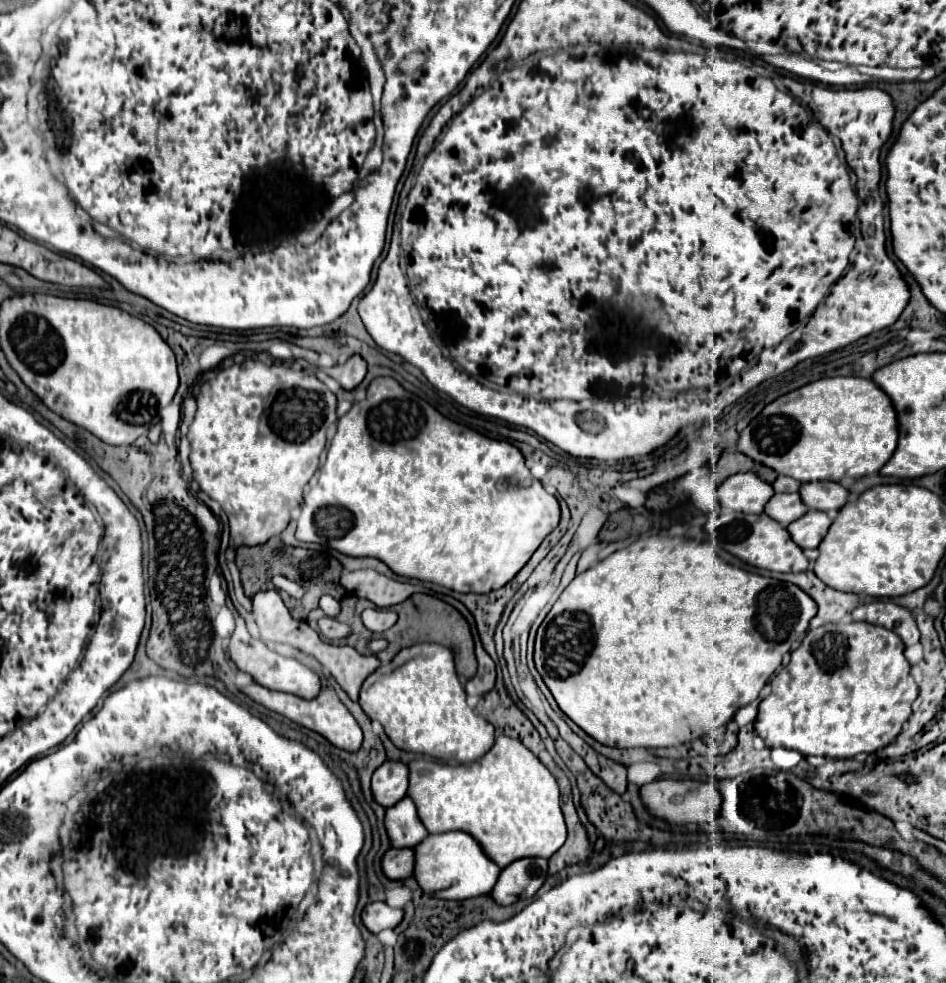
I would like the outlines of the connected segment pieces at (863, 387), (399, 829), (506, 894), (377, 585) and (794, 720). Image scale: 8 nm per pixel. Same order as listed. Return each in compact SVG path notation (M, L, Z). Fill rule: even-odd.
M825 377L791 391L769 403L743 429L737 449L755 461L775 469L779 475L807 481L841 481L843 477L863 477L877 473L893 455L899 439L897 413L891 399L871 379L861 377Z
M409 797L385 811L385 829L393 847L415 847L429 835Z
M529 857L517 859L507 865L497 879L497 885L491 889L491 897L497 905L511 905L517 899L529 899L537 893L547 877L547 859Z
M373 569L353 571L341 577L341 585L349 595L363 597L373 601L377 607L391 607L405 601L409 595L419 591L417 585L407 585L395 579L387 579L385 575Z
M827 623L825 627L817 627L811 629L807 633L807 637L803 639L801 647L795 649L791 653L791 663L787 667L781 669L781 673L775 677L775 681L771 683L771 693L761 701L759 705L759 715L755 725L757 735L767 743L767 747L775 749L775 747L785 747L785 749L795 749L801 755L809 757L809 755L821 755L821 757L833 757L833 759L845 759L845 757L855 757L859 753L873 753L885 745L889 745L899 733L901 733L901 725L909 719L911 715L911 703L917 699L917 685L911 677L911 667L903 655L903 641L901 637L897 637L897 633L879 627L879 625L871 625L871 623L849 623L849 625L841 625L841 623Z

